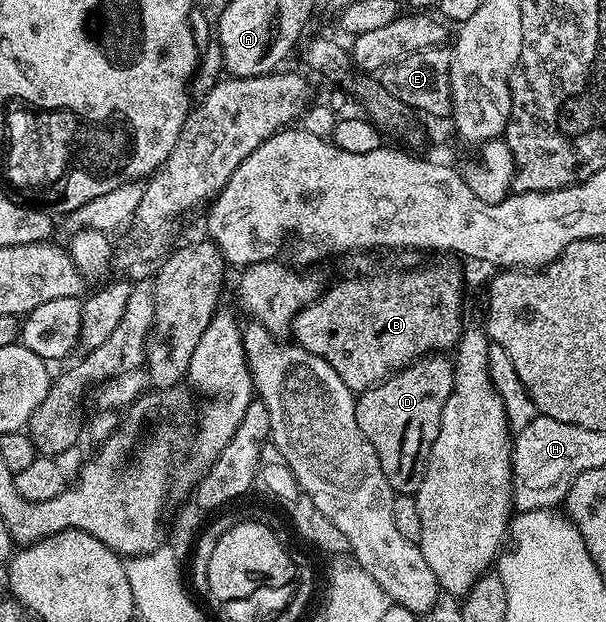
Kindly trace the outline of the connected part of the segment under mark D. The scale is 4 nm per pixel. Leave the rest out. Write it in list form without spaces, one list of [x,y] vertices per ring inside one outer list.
[[[427,355],[406,365],[393,373],[386,380],[370,389],[363,389],[357,394],[356,423],[360,423],[360,431],[372,443],[376,459],[380,459],[380,467],[394,488],[395,494],[417,494],[420,483],[424,479],[424,471],[428,463],[428,455],[432,451],[432,443],[436,443],[436,435],[440,431],[440,415],[444,403],[454,386],[454,362],[446,355]]]

